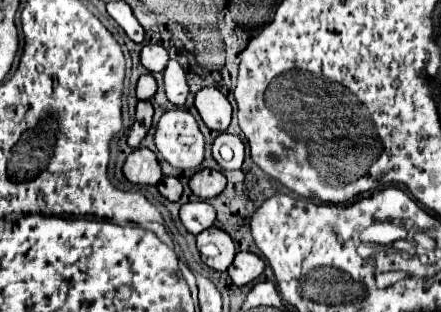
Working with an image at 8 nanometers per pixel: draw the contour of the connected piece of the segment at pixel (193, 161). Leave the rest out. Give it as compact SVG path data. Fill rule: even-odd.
M185 109L163 113L155 133L155 145L165 161L177 169L197 169L205 157L205 137L195 117ZM179 137L195 137L195 143L183 145Z

